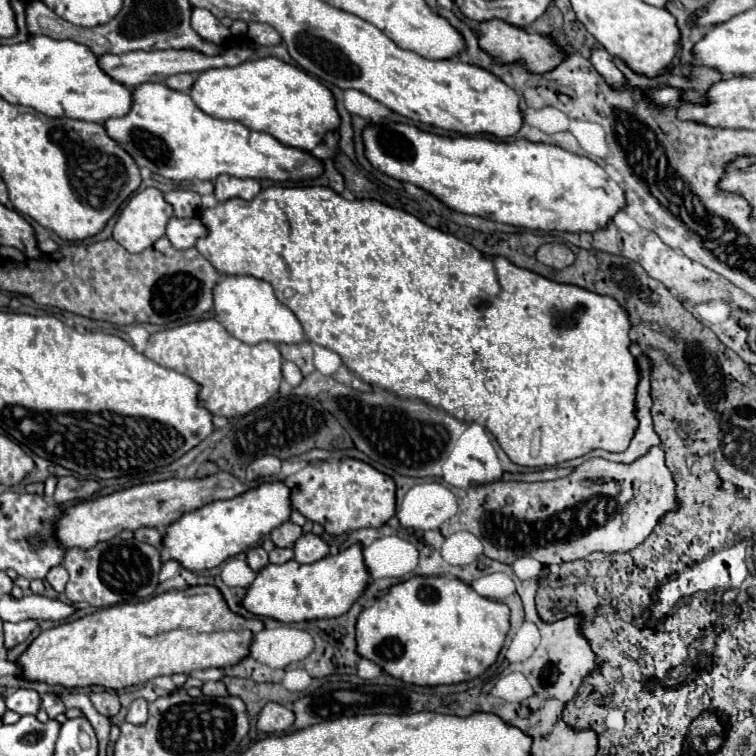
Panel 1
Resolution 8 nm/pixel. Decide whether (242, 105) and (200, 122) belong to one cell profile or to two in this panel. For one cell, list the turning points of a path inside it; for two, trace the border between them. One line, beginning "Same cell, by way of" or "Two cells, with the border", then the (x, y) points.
Two cells, with the border (190, 92), (194, 103), (204, 113), (208, 113), (212, 117), (218, 117), (218, 119), (240, 121), (248, 129), (269, 133), (282, 143)

